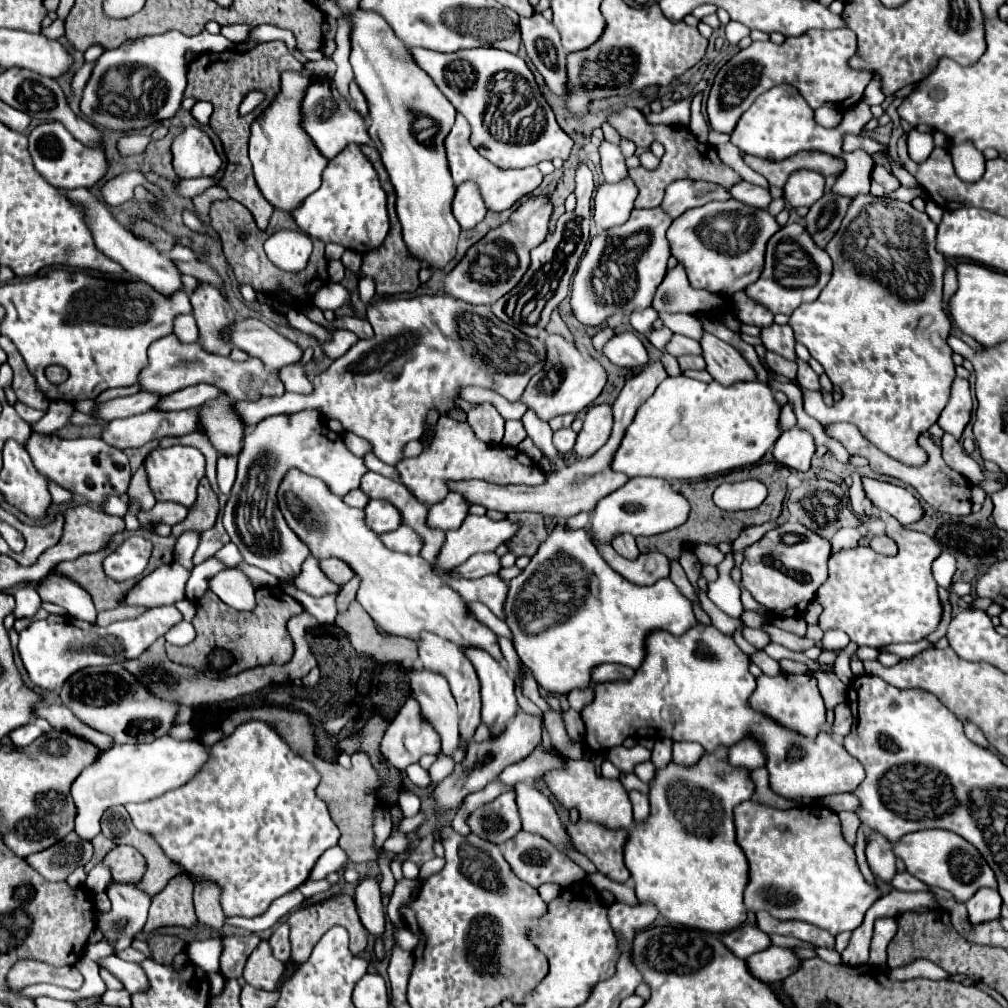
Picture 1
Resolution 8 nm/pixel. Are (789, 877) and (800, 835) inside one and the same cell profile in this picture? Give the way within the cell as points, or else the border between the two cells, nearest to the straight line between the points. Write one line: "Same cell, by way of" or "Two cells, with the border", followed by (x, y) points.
Same cell, by way of (796, 856)

